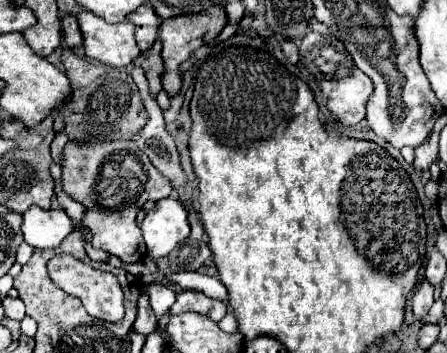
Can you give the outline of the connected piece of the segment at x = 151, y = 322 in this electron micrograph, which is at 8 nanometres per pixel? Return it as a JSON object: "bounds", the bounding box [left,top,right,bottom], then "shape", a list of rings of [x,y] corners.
{"bounds":[132,289,158,337],"shape":[[[142,289],[142,295],[140,295],[140,303],[138,303],[138,317],[136,317],[132,329],[136,333],[144,335],[144,337],[148,337],[150,333],[154,333],[158,329],[156,315],[152,313],[152,307],[150,307],[150,301],[148,301],[148,295],[146,295],[144,289]]]}

